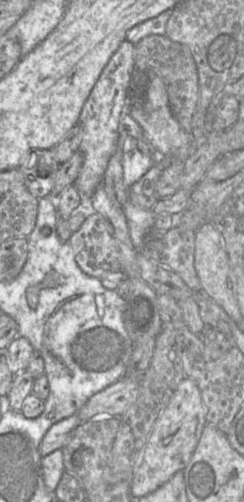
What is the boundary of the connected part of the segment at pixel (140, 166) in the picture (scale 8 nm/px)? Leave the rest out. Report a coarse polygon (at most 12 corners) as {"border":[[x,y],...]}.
{"border":[[122,137],[124,184],[130,188],[157,160],[138,149],[135,138]]}

